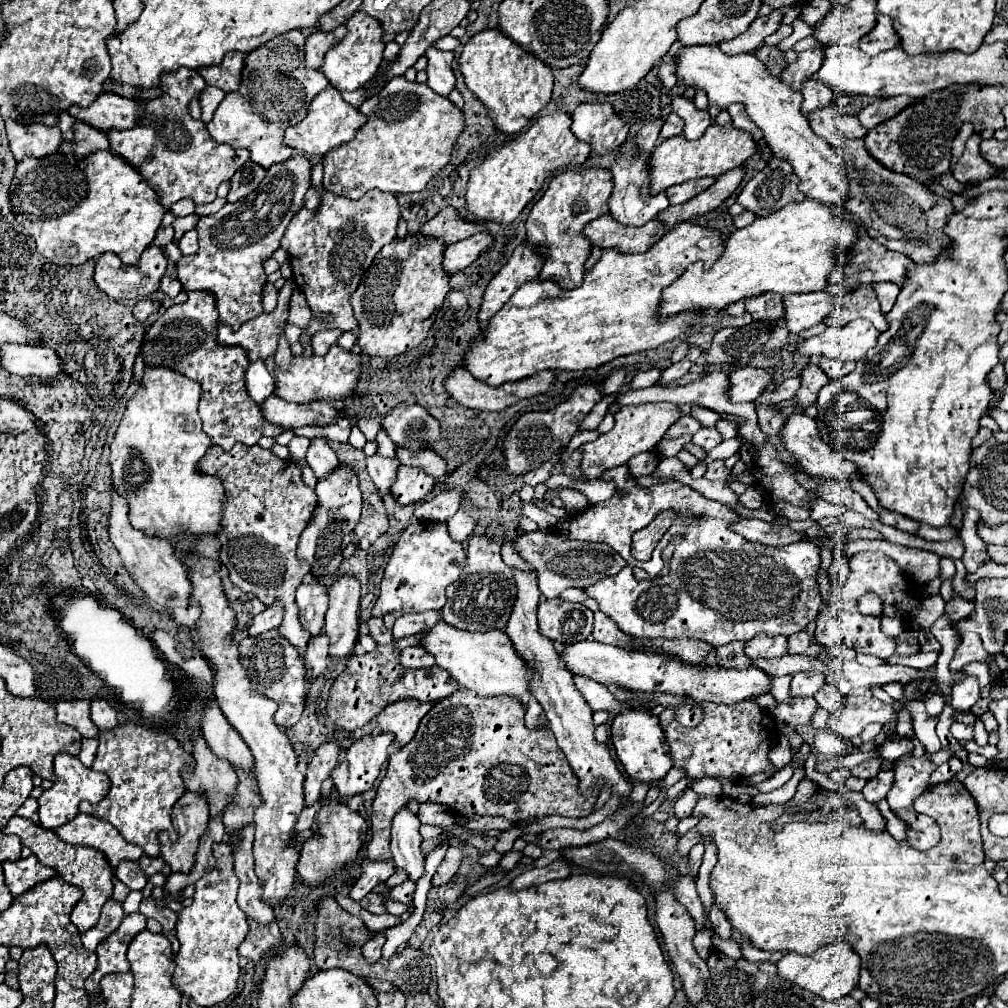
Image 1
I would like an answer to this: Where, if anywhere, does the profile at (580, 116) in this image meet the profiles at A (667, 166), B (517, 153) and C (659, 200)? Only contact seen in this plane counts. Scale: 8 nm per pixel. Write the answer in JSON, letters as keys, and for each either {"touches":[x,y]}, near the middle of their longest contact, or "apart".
{"A":"apart","B":{"touches":[577,137]},"C":{"touches":[622,143]}}

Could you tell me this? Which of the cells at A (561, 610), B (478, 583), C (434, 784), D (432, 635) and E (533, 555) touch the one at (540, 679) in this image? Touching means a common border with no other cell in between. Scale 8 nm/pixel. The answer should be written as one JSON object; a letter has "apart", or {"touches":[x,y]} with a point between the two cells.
{"A":{"touches":[537,623]},"B":{"touches":[515,599]},"C":{"touches":[567,761]},"D":{"touches":[522,659]},"E":{"touches":[537,584]}}

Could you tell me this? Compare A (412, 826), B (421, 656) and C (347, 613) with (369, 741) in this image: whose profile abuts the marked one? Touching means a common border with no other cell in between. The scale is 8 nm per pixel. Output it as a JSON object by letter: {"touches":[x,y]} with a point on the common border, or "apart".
{"A":"apart","B":"apart","C":"apart"}

